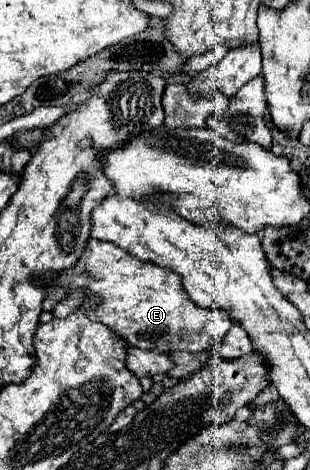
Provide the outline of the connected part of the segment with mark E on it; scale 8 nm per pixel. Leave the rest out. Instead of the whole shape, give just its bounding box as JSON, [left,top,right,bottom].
[52,239,234,353]

